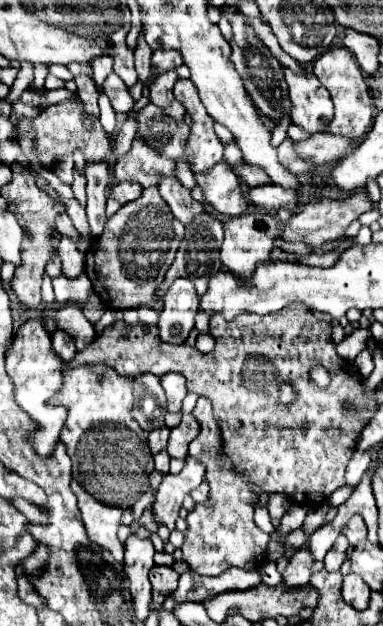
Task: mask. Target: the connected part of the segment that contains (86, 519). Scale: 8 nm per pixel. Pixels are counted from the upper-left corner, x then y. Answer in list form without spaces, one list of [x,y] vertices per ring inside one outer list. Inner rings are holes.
[[[77,481],[71,483],[73,493],[79,499],[79,509],[83,515],[83,523],[91,543],[107,549],[117,561],[123,561],[123,545],[117,537],[117,529],[121,527],[121,507],[105,505],[93,499]]]

